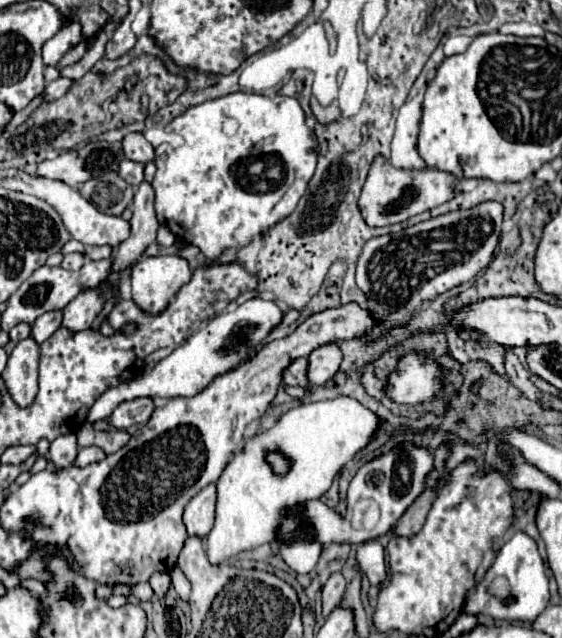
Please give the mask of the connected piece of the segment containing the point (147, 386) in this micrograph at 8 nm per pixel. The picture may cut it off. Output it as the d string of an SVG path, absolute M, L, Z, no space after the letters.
M251 298L233 310L217 314L205 328L189 336L183 346L177 346L167 358L157 362L153 368L143 370L135 378L103 392L93 404L87 420L89 422L105 420L121 402L135 400L141 396L177 398L177 396L199 394L199 390L203 390L213 378L235 370L235 366L241 366L245 362L245 356L249 356L253 348L261 348L263 340L271 334L275 326L281 324L281 320L283 320L283 310L275 302L263 298Z

